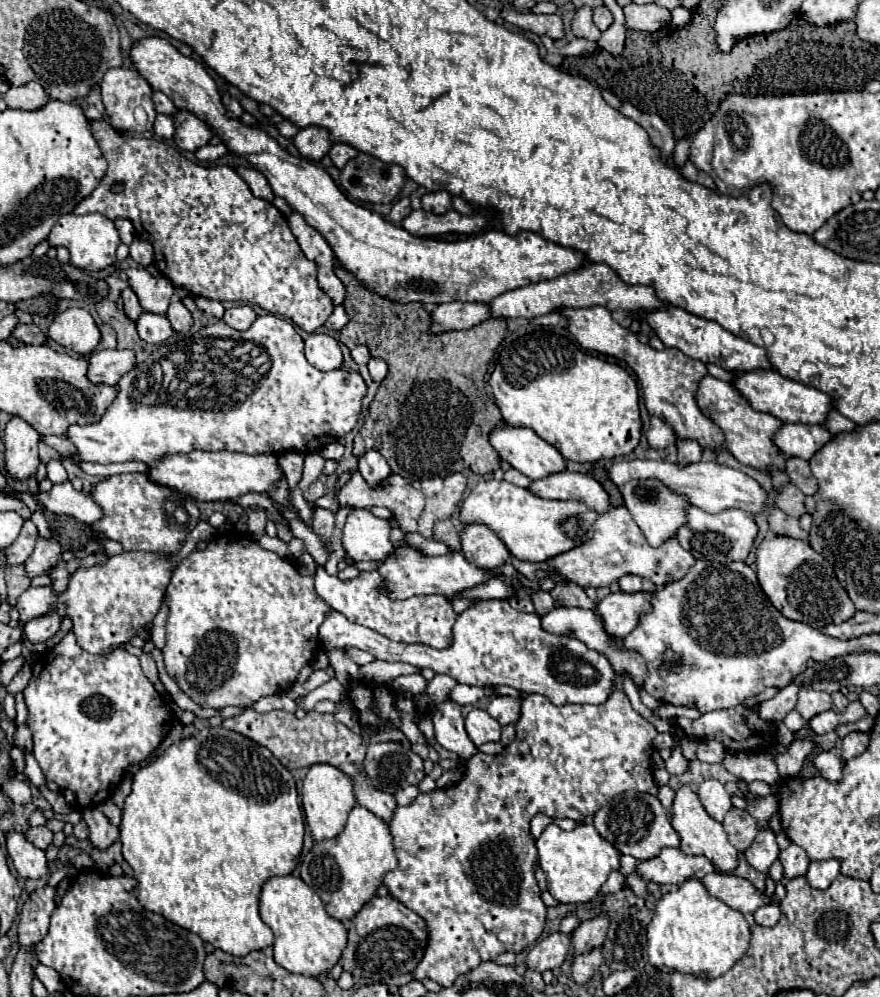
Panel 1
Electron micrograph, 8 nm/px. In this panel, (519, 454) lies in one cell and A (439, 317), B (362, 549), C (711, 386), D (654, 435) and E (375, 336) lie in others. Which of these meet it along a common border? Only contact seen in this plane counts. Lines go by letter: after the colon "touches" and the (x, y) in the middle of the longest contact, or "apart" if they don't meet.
A: apart
B: apart
C: apart
D: apart
E: touches (490, 442)

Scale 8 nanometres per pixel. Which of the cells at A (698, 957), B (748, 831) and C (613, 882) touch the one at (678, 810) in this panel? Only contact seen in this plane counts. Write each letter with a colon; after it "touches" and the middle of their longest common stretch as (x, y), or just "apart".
A: apart
B: touches (728, 838)
C: apart

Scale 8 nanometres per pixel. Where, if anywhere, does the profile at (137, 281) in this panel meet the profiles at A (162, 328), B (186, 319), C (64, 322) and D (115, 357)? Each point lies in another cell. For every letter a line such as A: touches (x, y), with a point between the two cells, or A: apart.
A: touches (154, 313)
B: touches (169, 305)
C: apart
D: apart

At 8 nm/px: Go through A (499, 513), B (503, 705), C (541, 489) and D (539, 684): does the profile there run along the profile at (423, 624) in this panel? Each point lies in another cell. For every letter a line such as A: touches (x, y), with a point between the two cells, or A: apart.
A: apart
B: apart
C: apart
D: touches (398, 640)

